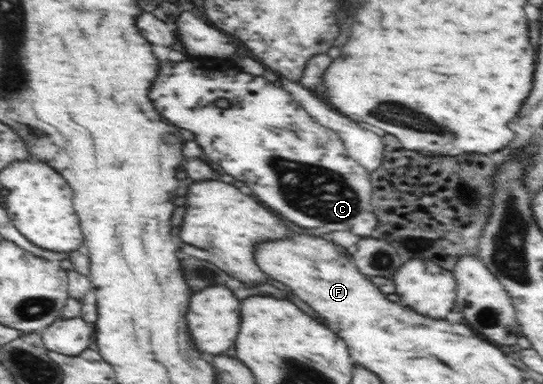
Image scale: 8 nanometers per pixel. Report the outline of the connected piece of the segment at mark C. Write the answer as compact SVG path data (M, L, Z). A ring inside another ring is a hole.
M164 62L150 90L154 108L174 126L194 132L206 158L218 162L226 174L250 186L262 204L294 224L324 228L322 232L350 231L360 237L375 237L378 220L371 206L370 173L348 156L338 134L316 124L290 92L262 76L232 72L224 80L224 88L212 86L214 80L206 78L204 70L194 68L192 62ZM220 98L232 104L234 114L222 114L214 104Z

